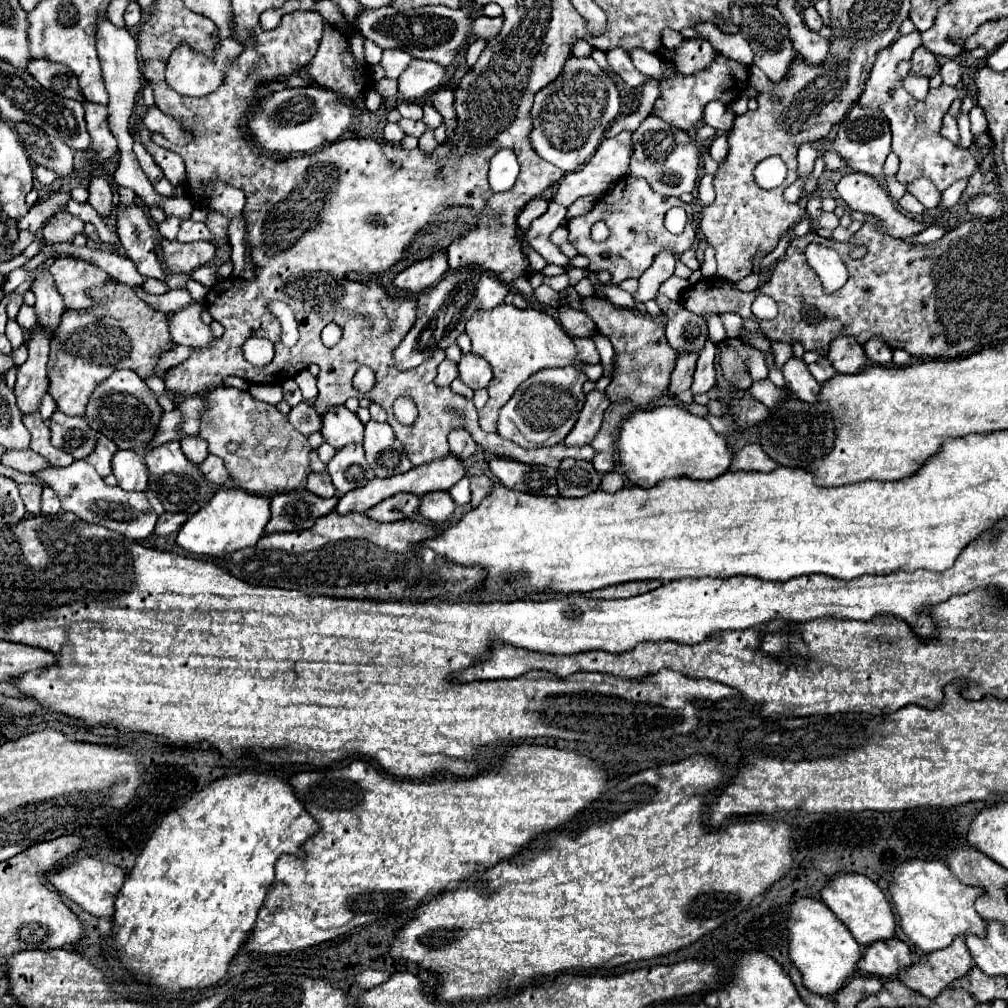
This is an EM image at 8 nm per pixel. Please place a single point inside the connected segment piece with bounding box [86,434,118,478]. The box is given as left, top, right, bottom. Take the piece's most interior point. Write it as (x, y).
(101, 457)

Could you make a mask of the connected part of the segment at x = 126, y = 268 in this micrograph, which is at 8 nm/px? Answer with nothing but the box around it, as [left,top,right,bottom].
[53,243,144,286]

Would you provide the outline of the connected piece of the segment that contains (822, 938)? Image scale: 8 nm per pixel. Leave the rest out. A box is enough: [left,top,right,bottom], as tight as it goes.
[788,898,862,996]

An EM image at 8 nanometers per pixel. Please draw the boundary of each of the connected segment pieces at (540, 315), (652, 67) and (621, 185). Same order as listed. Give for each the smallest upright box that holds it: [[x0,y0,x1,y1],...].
[[466,304,576,432],[628,48,676,80],[568,174,696,284]]

